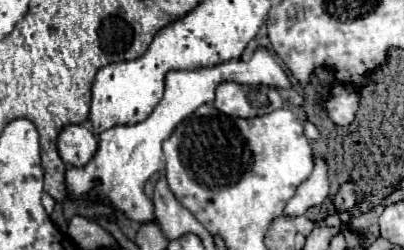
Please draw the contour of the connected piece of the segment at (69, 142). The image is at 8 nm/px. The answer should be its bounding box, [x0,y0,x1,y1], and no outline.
[57,124,97,166]

